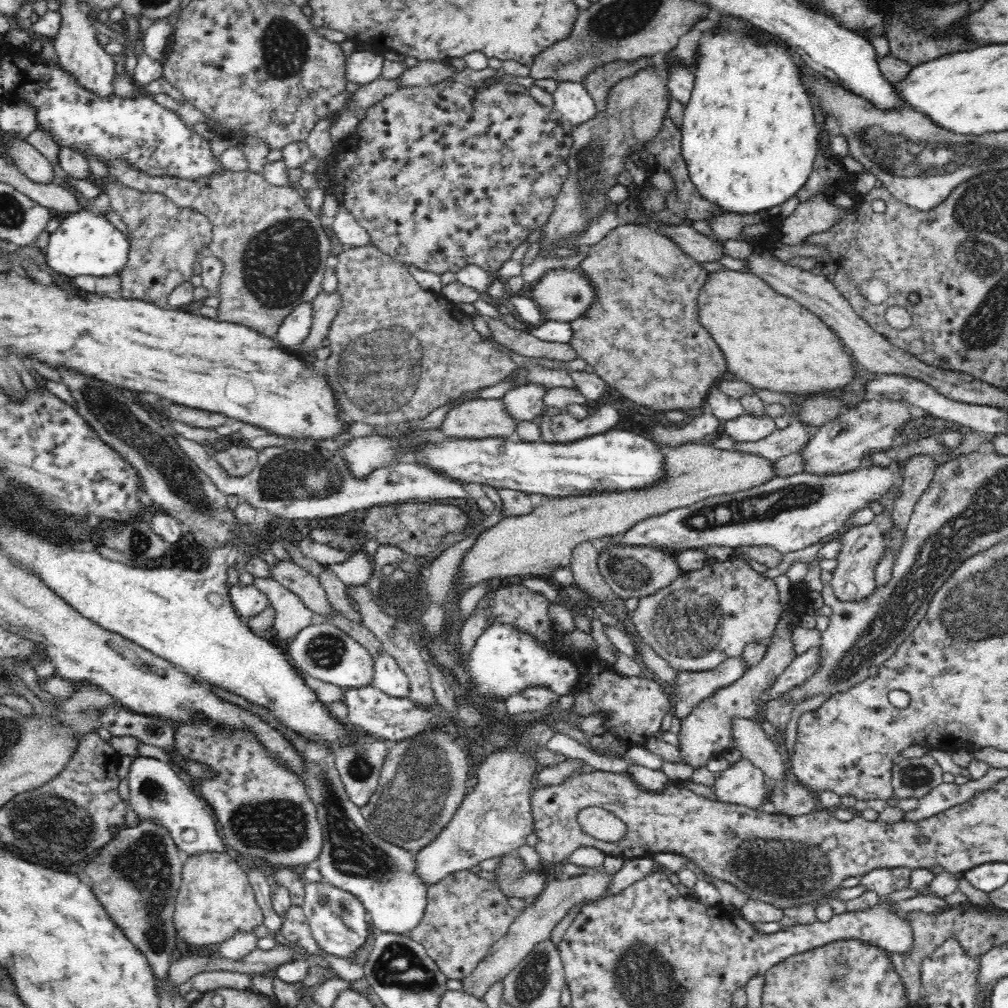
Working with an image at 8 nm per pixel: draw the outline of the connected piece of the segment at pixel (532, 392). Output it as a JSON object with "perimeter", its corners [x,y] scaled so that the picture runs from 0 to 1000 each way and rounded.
{"perimeter":[[[522,381],[508,385],[498,393],[502,408],[513,418],[520,418],[525,412],[536,411],[540,405],[542,385],[534,381]]]}

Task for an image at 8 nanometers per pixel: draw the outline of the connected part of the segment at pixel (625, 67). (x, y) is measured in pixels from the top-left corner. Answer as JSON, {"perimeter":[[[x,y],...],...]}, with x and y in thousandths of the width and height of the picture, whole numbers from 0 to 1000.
{"perimeter":[[[638,56],[628,61],[604,62],[587,68],[576,82],[589,99],[590,107],[599,112],[602,109],[603,89],[611,81],[629,75],[633,69],[649,65],[650,60],[644,56]]]}

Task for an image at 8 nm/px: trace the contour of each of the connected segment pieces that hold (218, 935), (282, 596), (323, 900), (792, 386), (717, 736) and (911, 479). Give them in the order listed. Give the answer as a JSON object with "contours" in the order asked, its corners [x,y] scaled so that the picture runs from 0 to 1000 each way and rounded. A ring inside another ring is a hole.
{"contours":[[[[201,845],[182,850],[183,859],[180,866],[181,875],[178,879],[172,907],[173,921],[176,928],[190,940],[207,937],[217,937],[234,927],[234,923],[252,925],[255,919],[261,917],[262,906],[254,894],[252,882],[245,867],[238,860],[233,848],[226,845]]],[[[253,573],[250,581],[254,581],[267,596],[267,600],[273,606],[272,624],[276,626],[277,633],[280,635],[290,635],[294,629],[309,620],[312,608],[302,600],[298,592],[290,586],[284,584],[280,579],[271,574]]],[[[319,874],[306,875],[302,881],[302,889],[300,901],[307,915],[310,930],[321,944],[344,951],[351,942],[355,942],[363,935],[366,928],[364,903],[359,894],[355,894],[349,886]]],[[[722,267],[707,271],[702,270],[700,282],[692,288],[690,302],[694,302],[694,304],[692,304],[692,306],[694,306],[694,319],[704,327],[706,335],[712,339],[714,347],[718,349],[718,354],[720,354],[720,367],[726,369],[726,371],[730,372],[734,377],[748,384],[776,390],[788,389],[788,391],[813,392],[815,389],[819,389],[819,387],[837,385],[848,377],[849,358],[845,357],[846,352],[838,345],[834,336],[829,333],[829,330],[805,308],[802,308],[787,296],[774,292],[774,290],[768,288],[760,279],[746,272],[746,270],[740,272],[739,270]]],[[[789,581],[786,582],[785,599],[781,600],[780,604],[777,603],[777,609],[769,624],[769,629],[766,630],[767,634],[761,641],[758,654],[750,661],[740,664],[730,677],[710,684],[708,688],[695,694],[687,704],[688,706],[681,713],[675,715],[676,724],[672,732],[674,734],[673,745],[677,749],[678,757],[689,761],[700,760],[704,752],[713,748],[717,749],[727,742],[727,713],[755,716],[761,703],[761,696],[756,695],[754,690],[760,683],[764,683],[770,677],[770,673],[789,655],[788,639],[784,633],[786,633],[788,624],[794,621],[795,608],[802,603],[805,602],[801,589],[796,589],[796,585],[790,585]]],[[[917,449],[900,456],[895,465],[895,482],[888,491],[885,517],[891,525],[899,525],[911,494],[917,490],[929,466],[928,453]]]]}

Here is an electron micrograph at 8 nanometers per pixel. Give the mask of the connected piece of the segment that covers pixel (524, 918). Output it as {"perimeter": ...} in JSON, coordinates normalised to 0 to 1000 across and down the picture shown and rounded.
{"perimeter":[[[594,863],[582,864],[580,868],[567,869],[564,872],[543,874],[540,883],[533,889],[527,898],[508,915],[504,925],[489,937],[484,948],[466,964],[462,970],[456,972],[459,976],[458,983],[478,991],[485,980],[498,972],[523,946],[535,936],[546,932],[546,926],[554,915],[571,899],[571,897],[585,895],[598,889],[607,869]]]}

